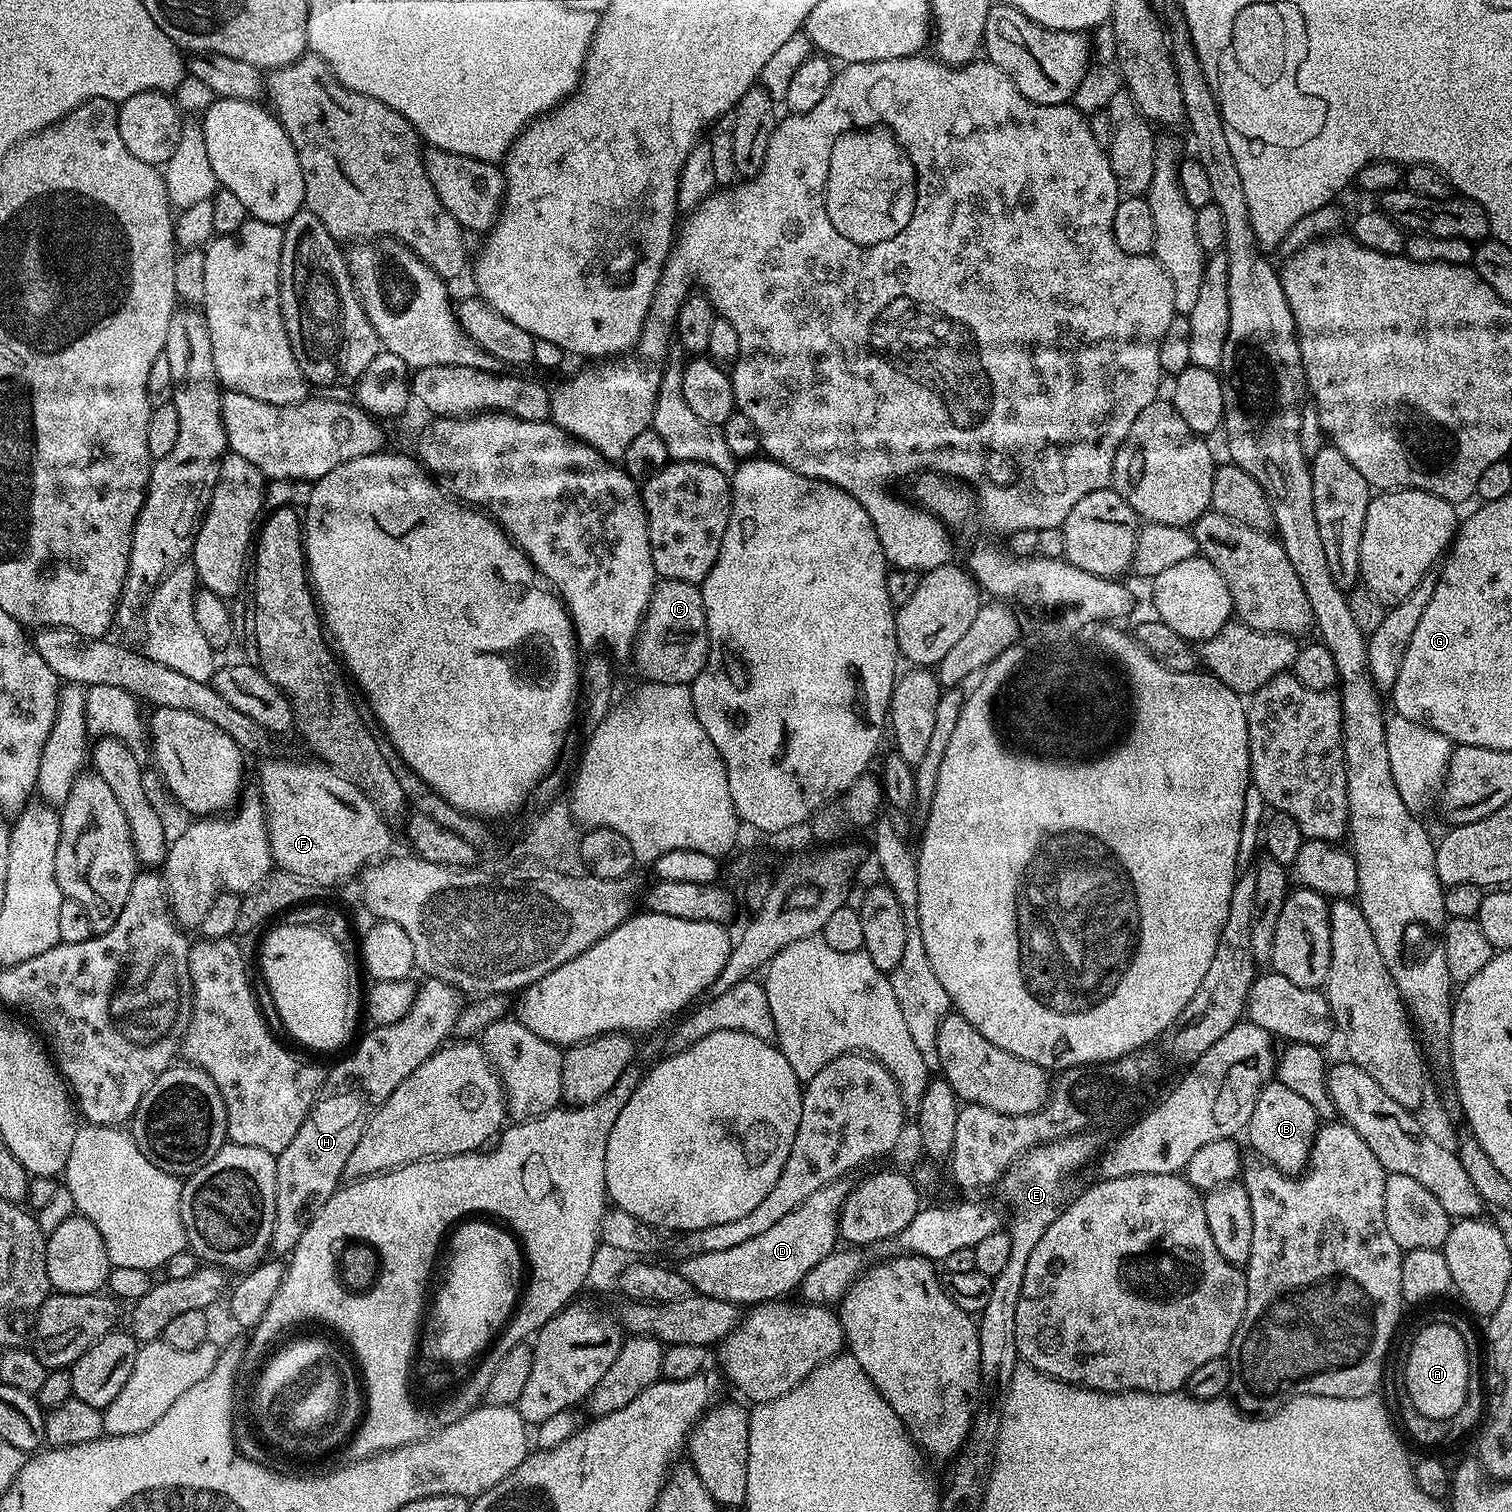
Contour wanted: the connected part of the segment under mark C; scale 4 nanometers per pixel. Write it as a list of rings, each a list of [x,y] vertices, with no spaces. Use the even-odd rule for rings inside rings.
[[[661,579],[652,592],[640,632],[636,635],[636,668],[653,684],[687,684],[698,678],[708,661],[706,610],[699,587]]]

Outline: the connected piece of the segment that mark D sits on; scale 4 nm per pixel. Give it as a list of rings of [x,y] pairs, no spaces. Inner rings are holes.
[[[841,1178],[822,1186],[822,1190],[814,1190],[814,1194],[810,1194],[810,1198],[802,1202],[802,1206],[790,1210],[790,1214],[786,1214],[786,1218],[779,1220],[775,1226],[770,1226],[770,1230],[750,1238],[747,1242],[741,1242],[731,1250],[714,1250],[714,1254],[687,1257],[681,1263],[684,1265],[679,1265],[678,1268],[682,1278],[690,1282],[693,1293],[718,1298],[722,1302],[730,1302],[737,1306],[776,1302],[787,1297],[784,1296],[787,1292],[795,1293],[806,1274],[810,1274],[810,1270],[814,1270],[814,1266],[818,1266],[818,1262],[826,1259],[831,1252],[837,1251],[840,1208],[854,1187],[853,1181],[850,1181],[851,1179]]]

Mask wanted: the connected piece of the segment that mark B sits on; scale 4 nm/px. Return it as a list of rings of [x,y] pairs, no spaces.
[[[1270,1082],[1258,1094],[1258,1102],[1254,1102],[1254,1114],[1248,1119],[1246,1137],[1259,1159],[1272,1164],[1279,1172],[1299,1174],[1307,1169],[1317,1131],[1318,1117],[1310,1102],[1294,1094],[1294,1090],[1286,1090],[1279,1082]]]

